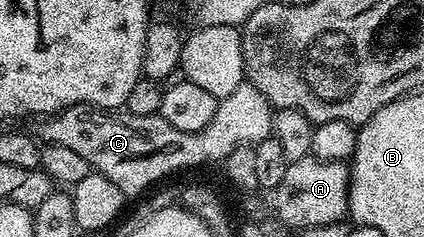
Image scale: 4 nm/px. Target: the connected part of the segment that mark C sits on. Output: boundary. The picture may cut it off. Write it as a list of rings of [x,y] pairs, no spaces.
[[[248,81],[239,85],[231,97],[220,100],[215,109],[215,117],[198,131],[180,131],[175,129],[166,119],[161,118],[160,114],[153,115],[133,115],[126,114],[126,119],[112,119],[108,110],[100,107],[91,107],[87,103],[80,103],[74,107],[68,107],[57,112],[56,115],[46,115],[38,118],[37,123],[31,128],[32,134],[36,136],[42,144],[54,143],[55,145],[64,145],[67,149],[79,153],[83,161],[87,161],[90,168],[96,174],[107,177],[119,185],[119,189],[127,197],[133,195],[144,196],[152,183],[157,183],[160,179],[165,179],[168,175],[173,175],[176,171],[181,171],[184,167],[201,167],[204,163],[220,164],[226,159],[236,147],[246,145],[256,145],[270,138],[273,133],[274,107],[255,89],[255,85]]]

